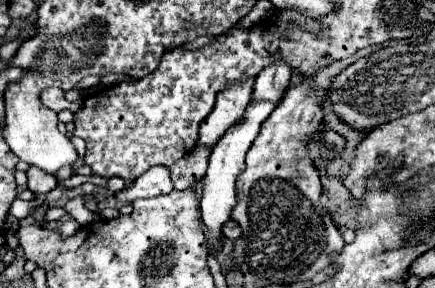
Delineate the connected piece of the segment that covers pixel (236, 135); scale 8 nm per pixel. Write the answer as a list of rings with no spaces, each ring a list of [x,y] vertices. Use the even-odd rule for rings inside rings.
[[[262,101],[262,103],[250,103],[248,109],[246,109],[246,115],[244,115],[244,121],[240,125],[234,125],[222,139],[220,143],[212,149],[210,153],[210,163],[208,163],[208,171],[204,175],[204,193],[202,193],[202,199],[200,199],[200,209],[202,209],[202,221],[208,229],[208,235],[212,239],[212,247],[210,251],[212,253],[218,253],[224,245],[224,235],[222,235],[222,227],[224,223],[230,219],[230,213],[236,205],[236,177],[240,173],[244,173],[246,165],[244,165],[244,157],[246,157],[246,151],[250,149],[252,141],[258,137],[258,131],[260,131],[260,125],[270,117],[272,109],[276,109],[274,103],[268,103],[268,101]]]

